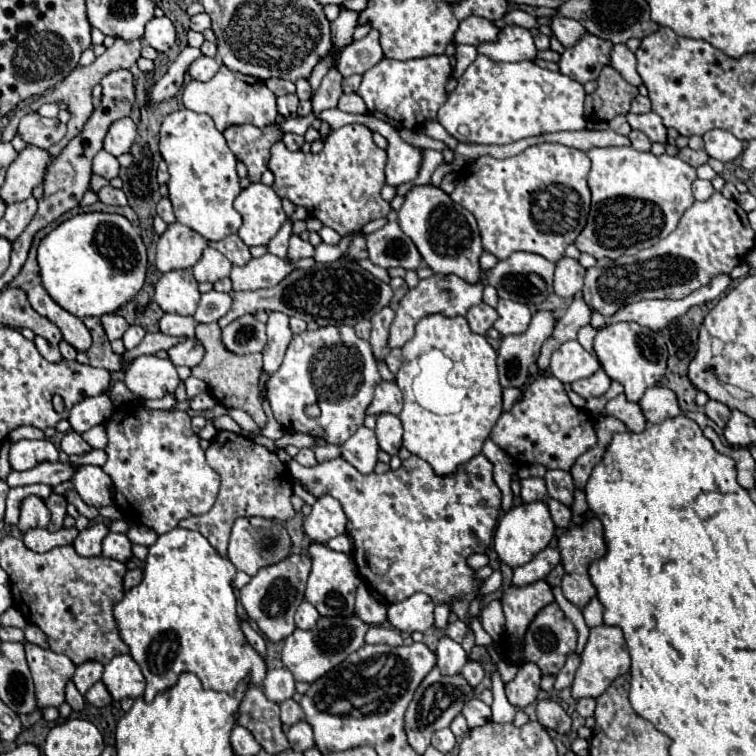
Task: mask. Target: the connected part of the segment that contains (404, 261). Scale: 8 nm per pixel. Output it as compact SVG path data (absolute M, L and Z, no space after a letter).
M387 222L381 230L367 234L367 252L369 260L381 268L401 266L405 270L417 270L423 262L419 250L397 222Z

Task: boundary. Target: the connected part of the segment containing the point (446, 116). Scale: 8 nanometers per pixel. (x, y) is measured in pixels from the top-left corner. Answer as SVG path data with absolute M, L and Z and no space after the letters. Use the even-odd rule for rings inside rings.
M479 54L473 64L465 70L465 74L457 80L457 88L449 94L447 102L439 108L437 120L439 124L457 140L465 144L513 144L517 140L539 136L547 132L565 132L565 130L583 130L585 114L583 114L585 92L579 82L567 78L559 72L551 72L547 68L539 68L535 62L493 62L491 58ZM465 124L469 126L469 136L459 136L457 128Z

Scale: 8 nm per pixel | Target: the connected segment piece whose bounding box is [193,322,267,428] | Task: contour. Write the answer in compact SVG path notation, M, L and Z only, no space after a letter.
M217 322L199 324L195 336L203 342L207 352L205 352L203 362L193 368L193 376L199 376L199 380L207 382L213 398L221 406L241 408L255 420L255 424L259 428L265 428L267 416L265 416L265 412L261 408L261 400L259 400L259 376L261 376L263 356L261 354L235 354L235 352L227 350L225 344L221 342L221 328Z

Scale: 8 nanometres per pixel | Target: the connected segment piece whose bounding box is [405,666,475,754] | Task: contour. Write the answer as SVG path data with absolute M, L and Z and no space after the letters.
M435 666L427 678L421 682L419 690L415 692L415 698L411 700L407 714L405 714L405 732L407 732L407 740L409 744L415 748L417 754L423 754L425 748L431 744L431 736L439 730L445 728L453 722L453 718L457 714L461 714L465 702L475 698L475 690L473 686L461 676L461 674L453 674L453 676L445 676L441 674L441 670Z

